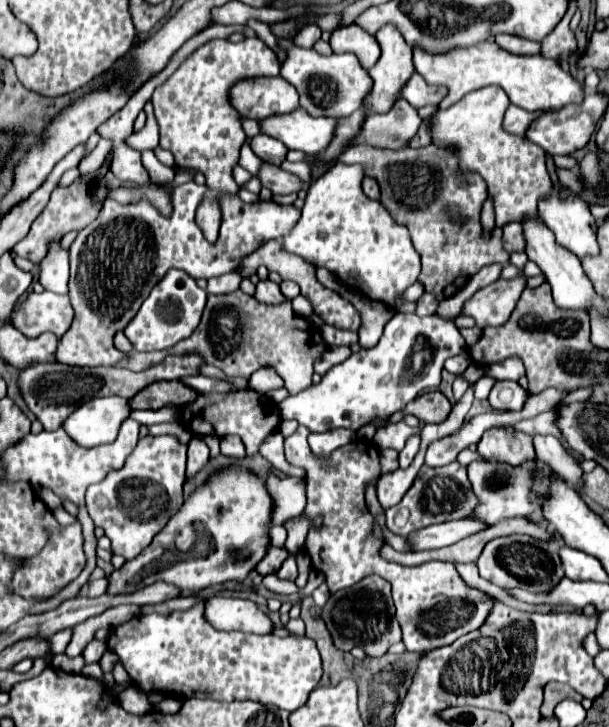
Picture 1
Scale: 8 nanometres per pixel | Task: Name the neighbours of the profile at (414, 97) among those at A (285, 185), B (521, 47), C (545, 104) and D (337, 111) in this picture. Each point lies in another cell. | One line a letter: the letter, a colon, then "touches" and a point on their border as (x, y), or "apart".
A: apart
B: apart
C: touches (433, 85)
D: apart

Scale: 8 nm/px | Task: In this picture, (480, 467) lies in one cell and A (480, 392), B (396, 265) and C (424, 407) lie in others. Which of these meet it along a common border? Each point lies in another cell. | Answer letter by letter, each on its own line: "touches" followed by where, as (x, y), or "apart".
A: apart
B: apart
C: apart

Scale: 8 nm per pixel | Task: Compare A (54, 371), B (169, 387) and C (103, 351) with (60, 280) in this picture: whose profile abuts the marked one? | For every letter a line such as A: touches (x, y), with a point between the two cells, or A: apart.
A: apart
B: apart
C: touches (68, 270)

